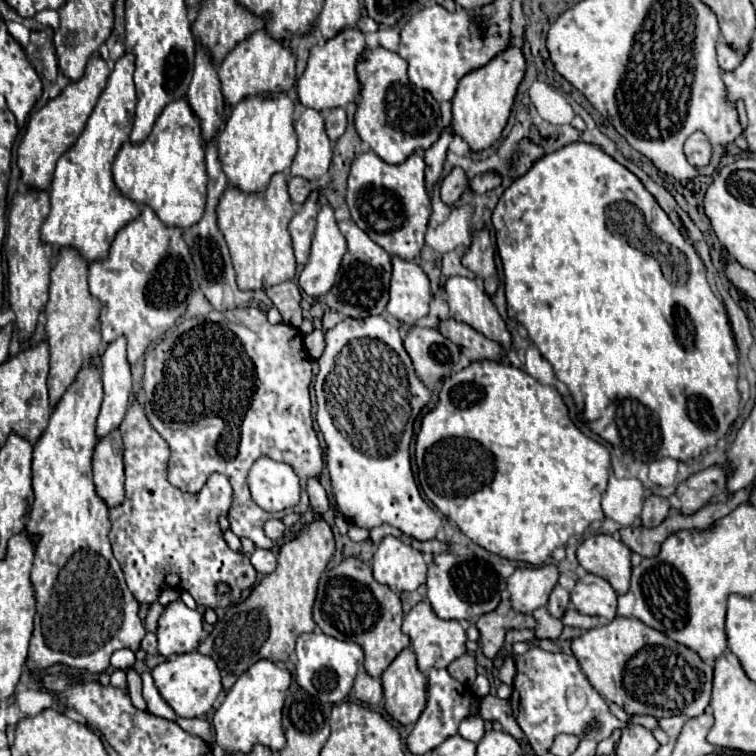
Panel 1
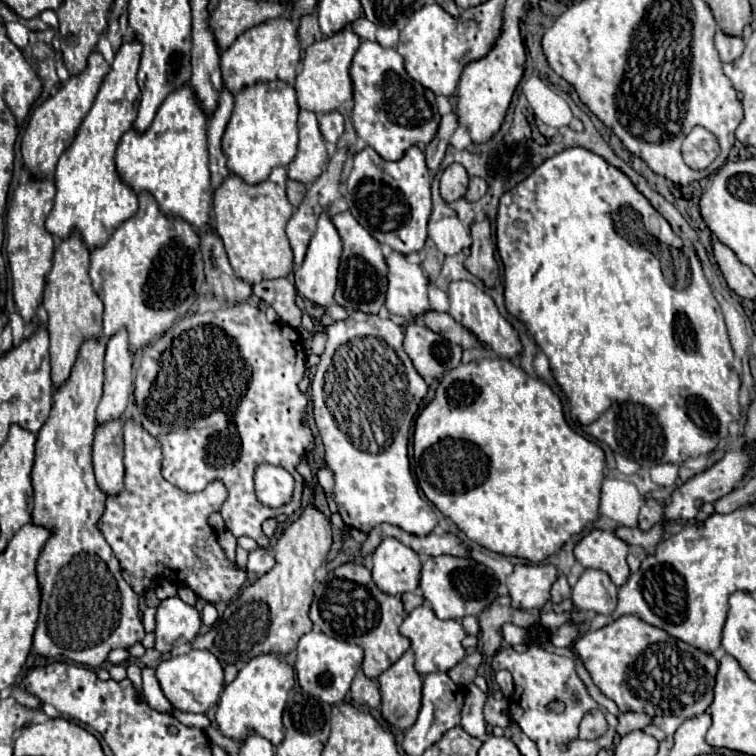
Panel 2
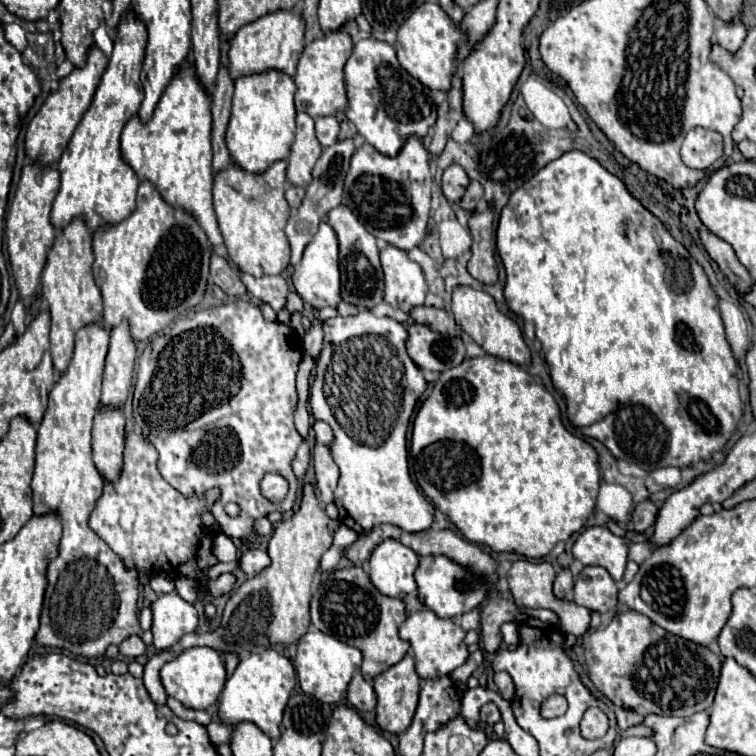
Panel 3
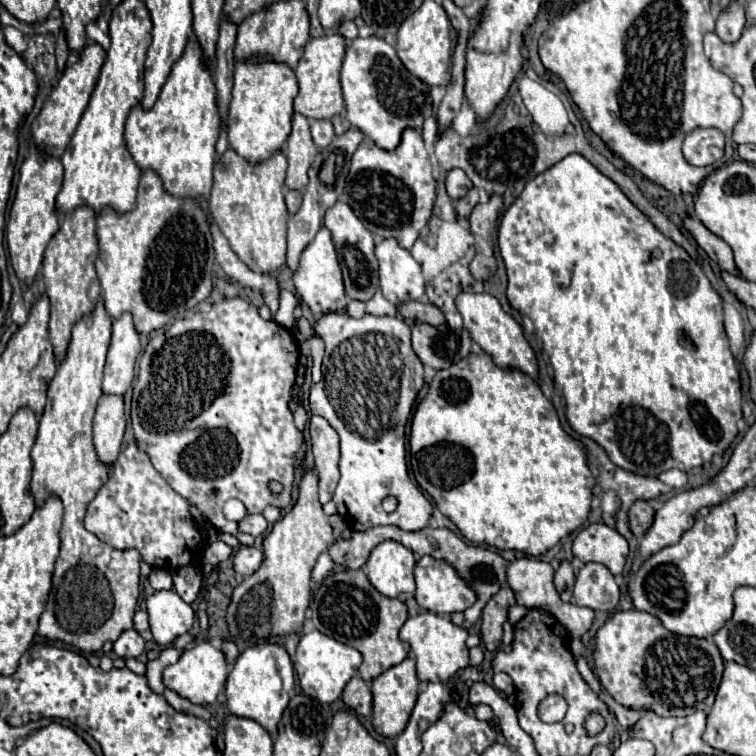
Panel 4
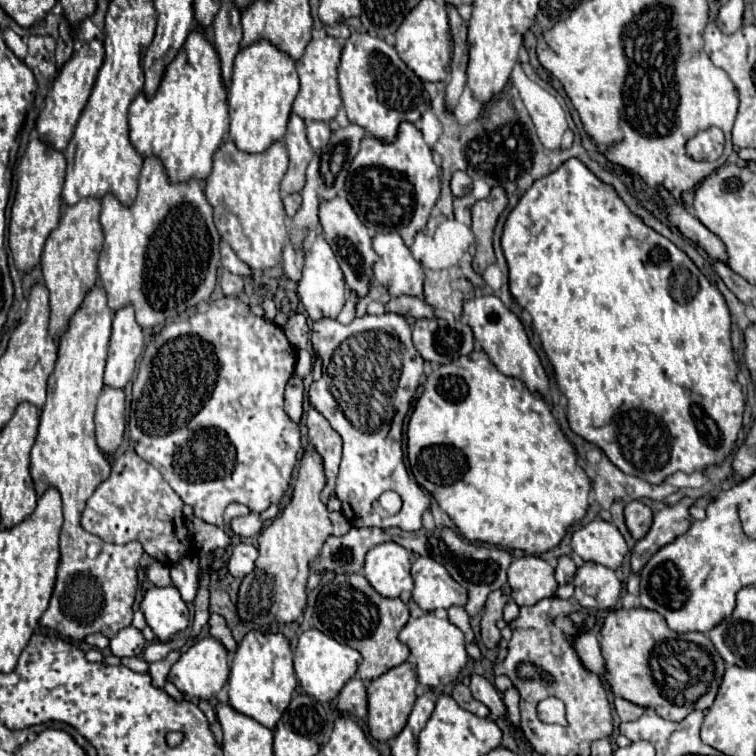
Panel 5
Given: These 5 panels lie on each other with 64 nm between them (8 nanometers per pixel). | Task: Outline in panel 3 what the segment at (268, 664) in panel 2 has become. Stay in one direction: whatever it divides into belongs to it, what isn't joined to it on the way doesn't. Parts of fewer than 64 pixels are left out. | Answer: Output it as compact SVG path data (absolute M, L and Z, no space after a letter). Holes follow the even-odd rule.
M272 648L264 650L262 654L250 654L250 658L240 660L240 664L236 666L234 674L228 678L222 690L220 718L230 726L238 722L254 722L272 740L278 740L282 712L296 684L296 672L292 668L292 662L284 654L278 654Z

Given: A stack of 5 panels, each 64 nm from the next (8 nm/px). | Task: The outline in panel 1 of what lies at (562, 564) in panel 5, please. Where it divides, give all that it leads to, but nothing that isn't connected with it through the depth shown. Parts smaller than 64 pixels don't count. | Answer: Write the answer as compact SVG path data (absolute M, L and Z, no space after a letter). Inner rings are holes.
M556 584L554 590L552 590L552 594L550 594L550 602L548 602L548 612L550 612L550 616L562 618L564 610L568 608L568 604L570 604L570 592L564 590L560 584Z

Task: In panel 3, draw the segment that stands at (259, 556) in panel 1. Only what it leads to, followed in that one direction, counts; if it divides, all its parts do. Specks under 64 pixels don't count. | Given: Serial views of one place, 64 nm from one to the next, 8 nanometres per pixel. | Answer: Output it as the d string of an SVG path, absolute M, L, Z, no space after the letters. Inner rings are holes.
M244 548L238 562L240 562L240 570L246 576L254 576L256 572L264 570L270 564L270 558L268 558L266 550L260 550L260 548Z

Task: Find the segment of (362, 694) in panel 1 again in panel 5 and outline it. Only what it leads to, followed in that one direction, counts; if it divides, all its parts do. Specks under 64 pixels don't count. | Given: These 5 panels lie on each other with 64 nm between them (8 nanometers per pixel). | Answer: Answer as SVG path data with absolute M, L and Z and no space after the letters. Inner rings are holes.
M354 676L352 680L348 680L344 684L344 688L340 690L338 700L336 700L336 710L340 714L346 714L346 716L366 718L366 712L368 712L366 686L364 686L364 682L358 676Z

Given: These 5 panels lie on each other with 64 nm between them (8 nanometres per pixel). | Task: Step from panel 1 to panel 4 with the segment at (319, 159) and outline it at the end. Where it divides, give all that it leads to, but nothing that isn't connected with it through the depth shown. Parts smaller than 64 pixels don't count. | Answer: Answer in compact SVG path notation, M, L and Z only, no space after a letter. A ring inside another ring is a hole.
M302 114L292 116L292 132L286 142L286 156L288 156L288 172L286 172L286 188L290 190L304 190L308 184L308 168L318 154L308 120Z

